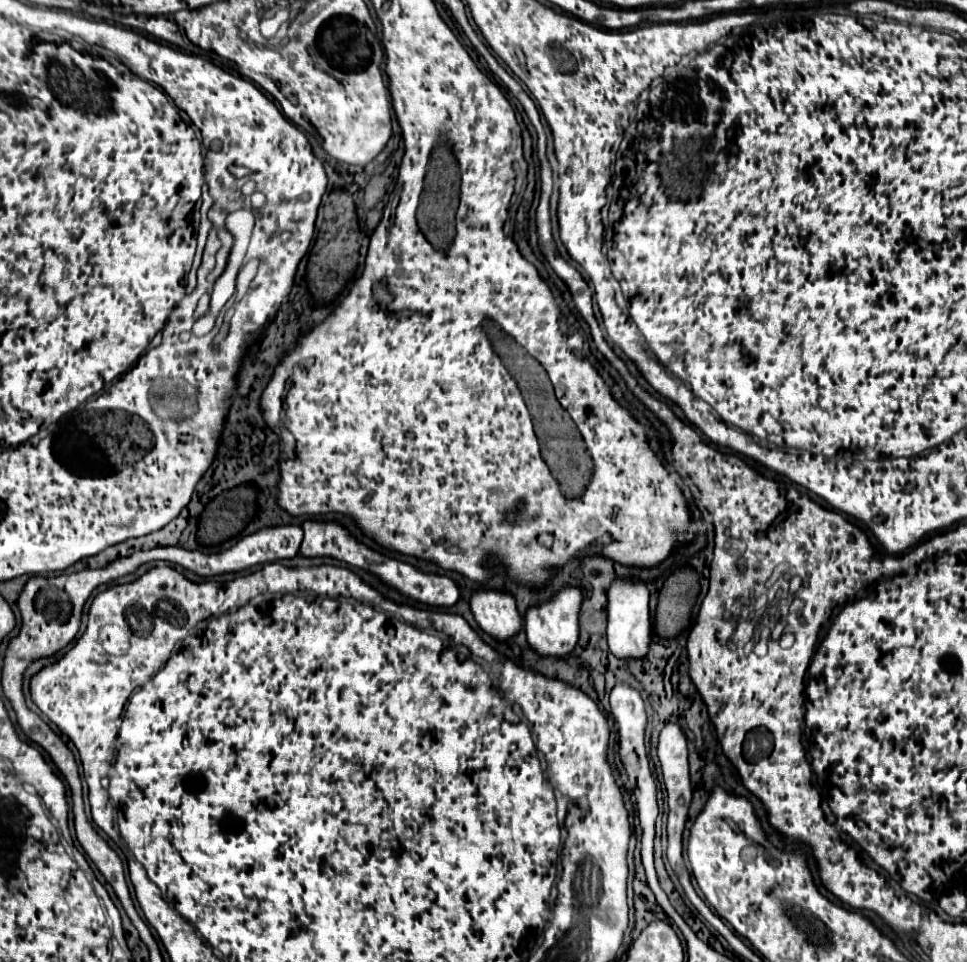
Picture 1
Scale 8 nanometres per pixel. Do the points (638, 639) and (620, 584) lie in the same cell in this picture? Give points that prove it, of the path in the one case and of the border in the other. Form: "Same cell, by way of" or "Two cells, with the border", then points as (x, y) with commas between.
Same cell, by way of (640, 626)

